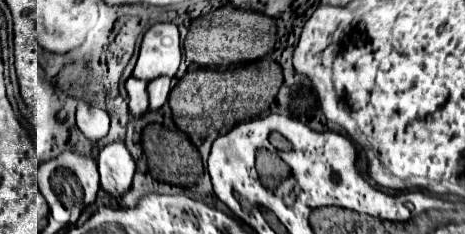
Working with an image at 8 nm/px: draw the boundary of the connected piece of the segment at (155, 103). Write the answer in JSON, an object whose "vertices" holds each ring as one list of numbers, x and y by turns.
{"vertices":[[159,77,159,79,149,83,147,91,149,91,149,101,151,101,149,109,159,111,167,103,167,97,169,97,169,91,171,91,171,79]]}

